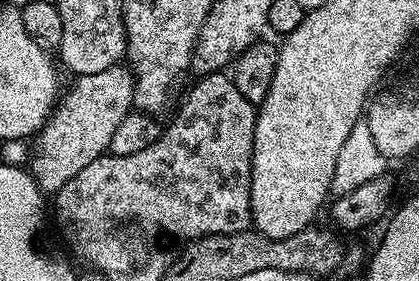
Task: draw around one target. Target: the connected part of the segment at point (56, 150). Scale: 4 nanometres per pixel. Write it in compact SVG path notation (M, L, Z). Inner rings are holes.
M125 63L114 64L100 74L84 74L61 93L46 124L32 140L28 171L43 193L53 194L72 182L88 162L107 155L112 134L134 108L134 73Z

